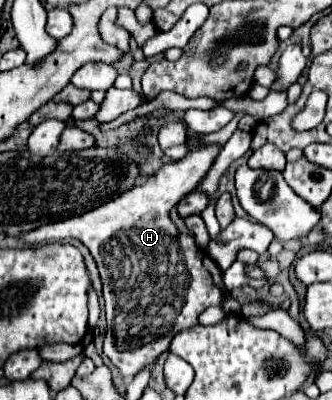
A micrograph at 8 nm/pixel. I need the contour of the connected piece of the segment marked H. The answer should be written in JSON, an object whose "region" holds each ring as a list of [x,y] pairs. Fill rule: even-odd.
{"region":[[[209,144],[209,146],[195,148],[185,158],[163,164],[157,170],[157,174],[147,176],[143,182],[133,186],[129,192],[123,192],[115,200],[101,204],[99,208],[93,208],[91,212],[85,212],[81,216],[45,224],[23,236],[23,240],[31,244],[79,238],[89,248],[89,252],[93,254],[97,262],[101,280],[103,280],[103,296],[105,296],[105,310],[107,310],[107,334],[105,334],[103,352],[119,368],[119,374],[123,376],[125,382],[131,382],[147,366],[155,366],[161,352],[169,348],[167,342],[173,334],[197,324],[197,316],[205,308],[209,306],[221,308],[227,298],[227,288],[223,284],[221,268],[217,268],[215,260],[207,256],[205,250],[199,250],[199,246],[195,244],[191,236],[179,234],[175,224],[169,218],[169,210],[185,194],[193,192],[197,184],[201,182],[201,178],[207,174],[207,170],[211,168],[213,160],[219,154],[219,148],[221,144]]]}

